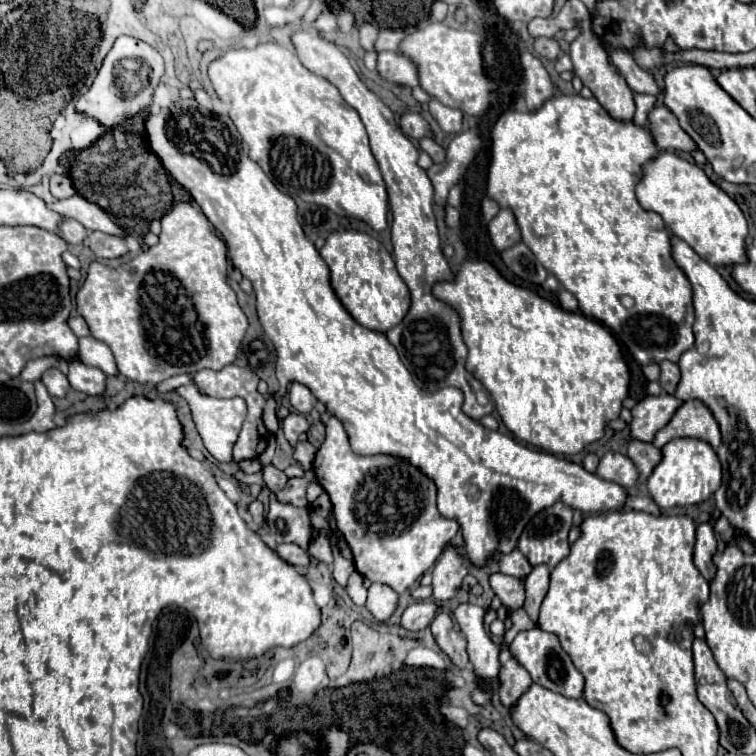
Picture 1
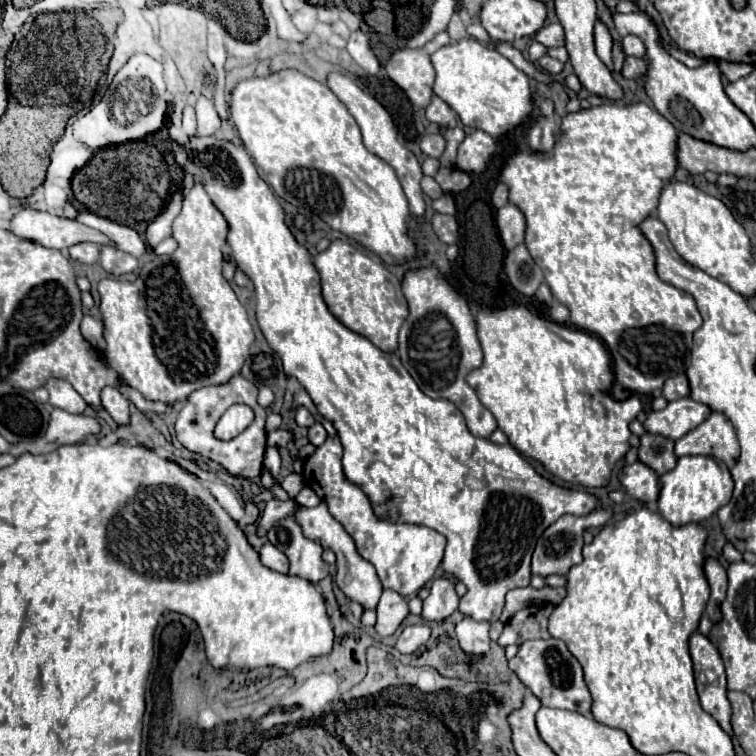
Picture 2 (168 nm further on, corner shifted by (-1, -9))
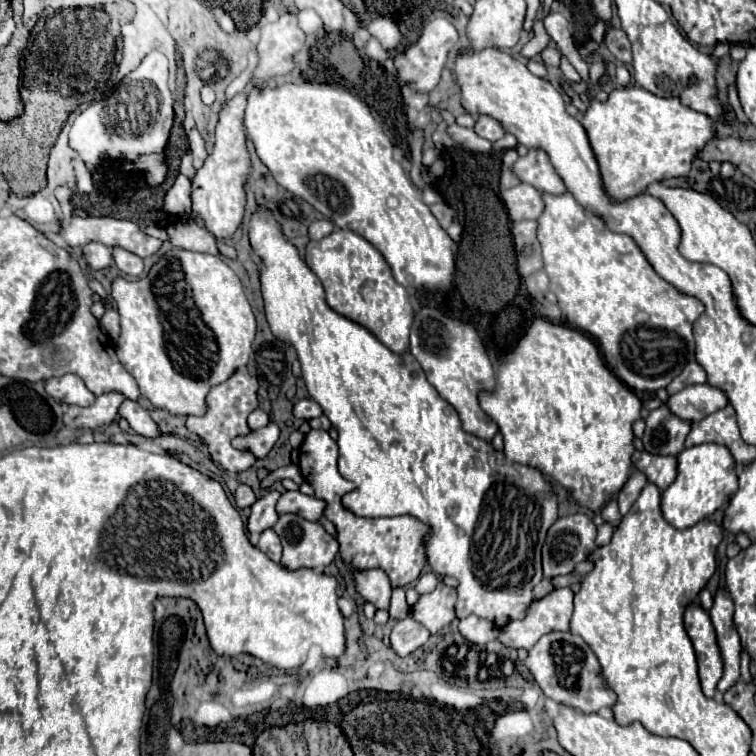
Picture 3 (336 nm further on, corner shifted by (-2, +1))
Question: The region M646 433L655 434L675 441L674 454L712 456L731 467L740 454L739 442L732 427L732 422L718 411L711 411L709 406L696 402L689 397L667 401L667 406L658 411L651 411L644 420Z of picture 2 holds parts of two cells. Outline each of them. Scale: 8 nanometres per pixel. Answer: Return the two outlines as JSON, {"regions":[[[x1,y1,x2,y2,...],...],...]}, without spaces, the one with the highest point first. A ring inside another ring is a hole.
{"regions":[[[689,397,667,401,667,406,658,411,651,411,644,420,646,433,679,440,686,432,696,428,711,414,711,408]],[[711,411,696,428,675,440,674,454,712,456,731,467,740,454,740,446,732,422,721,412]]]}

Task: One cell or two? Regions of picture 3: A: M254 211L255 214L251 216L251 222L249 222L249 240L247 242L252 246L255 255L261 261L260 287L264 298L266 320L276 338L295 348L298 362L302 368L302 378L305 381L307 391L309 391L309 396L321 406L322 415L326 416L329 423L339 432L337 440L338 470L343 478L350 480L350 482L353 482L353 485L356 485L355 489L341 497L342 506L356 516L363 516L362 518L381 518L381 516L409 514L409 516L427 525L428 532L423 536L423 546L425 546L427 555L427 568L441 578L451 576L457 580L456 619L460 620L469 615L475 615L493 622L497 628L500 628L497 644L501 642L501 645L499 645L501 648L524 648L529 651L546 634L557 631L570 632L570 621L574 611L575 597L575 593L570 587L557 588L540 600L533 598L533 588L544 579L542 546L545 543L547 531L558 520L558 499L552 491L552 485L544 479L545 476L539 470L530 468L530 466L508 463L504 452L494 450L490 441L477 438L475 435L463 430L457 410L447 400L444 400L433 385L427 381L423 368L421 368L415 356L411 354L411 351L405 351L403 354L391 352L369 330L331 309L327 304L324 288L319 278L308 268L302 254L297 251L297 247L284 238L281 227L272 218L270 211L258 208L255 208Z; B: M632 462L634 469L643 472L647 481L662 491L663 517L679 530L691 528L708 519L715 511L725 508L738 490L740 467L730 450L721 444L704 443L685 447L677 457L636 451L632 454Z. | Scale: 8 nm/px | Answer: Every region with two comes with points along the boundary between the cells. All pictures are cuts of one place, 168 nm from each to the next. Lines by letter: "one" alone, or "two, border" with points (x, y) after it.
A: two, border (534, 599), (522, 618), (514, 619), (500, 629)
B: two, border (676, 457), (677, 470), (674, 480), (661, 490)

